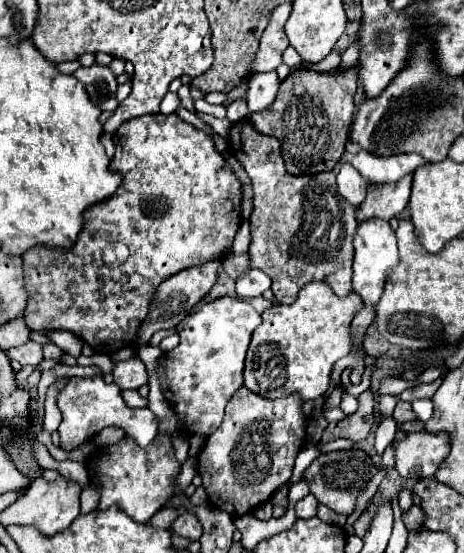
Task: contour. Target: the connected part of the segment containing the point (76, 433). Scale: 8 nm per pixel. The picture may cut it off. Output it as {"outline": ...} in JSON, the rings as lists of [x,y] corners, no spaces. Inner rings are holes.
{"outline":[[[100,375],[94,377],[66,377],[66,385],[60,389],[56,405],[62,411],[62,423],[58,427],[60,433],[60,447],[64,451],[72,451],[78,445],[82,445],[86,439],[94,437],[100,429],[108,425],[124,427],[126,435],[132,435],[134,441],[138,441],[140,447],[146,447],[154,437],[156,429],[160,425],[160,419],[148,409],[128,409],[122,401],[122,391],[114,383],[104,383]]]}

